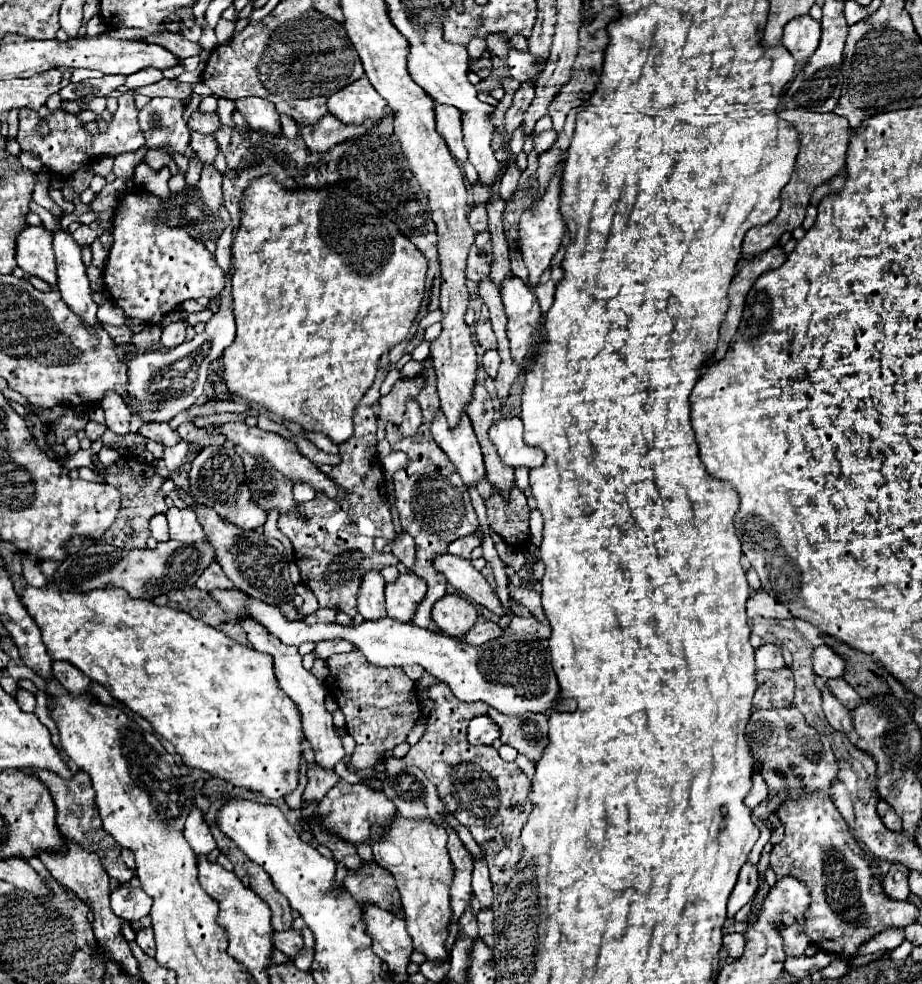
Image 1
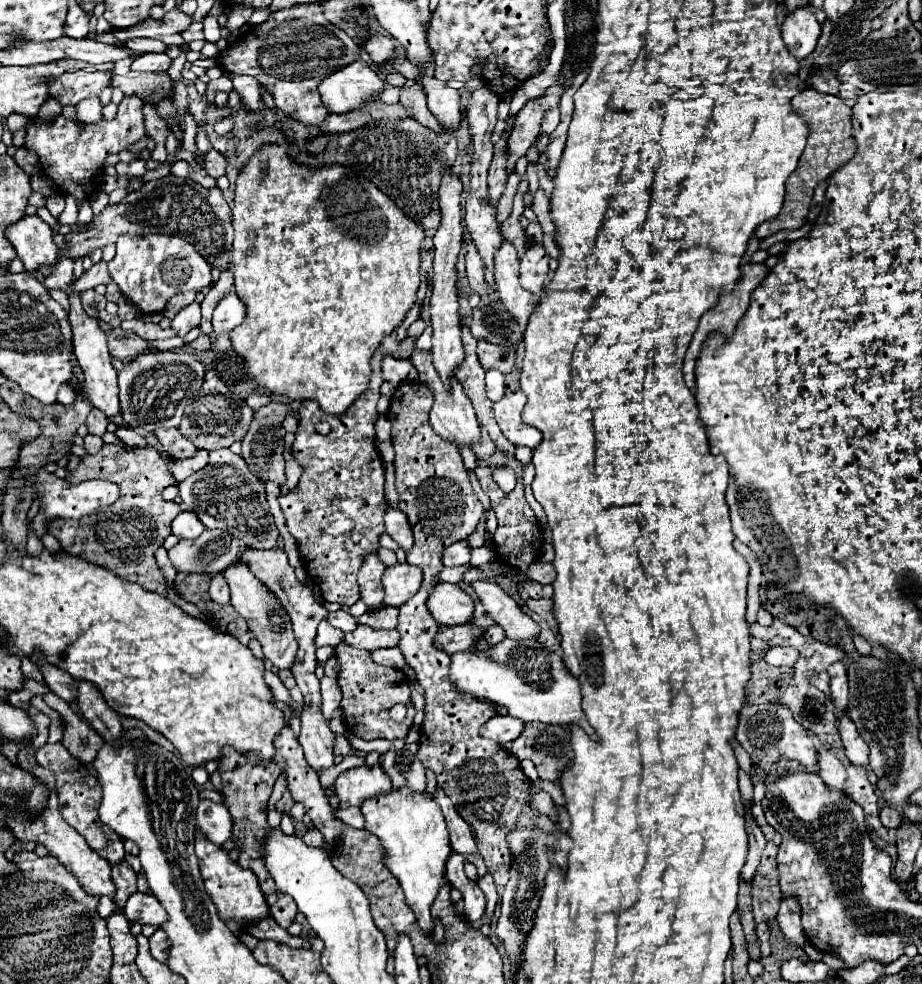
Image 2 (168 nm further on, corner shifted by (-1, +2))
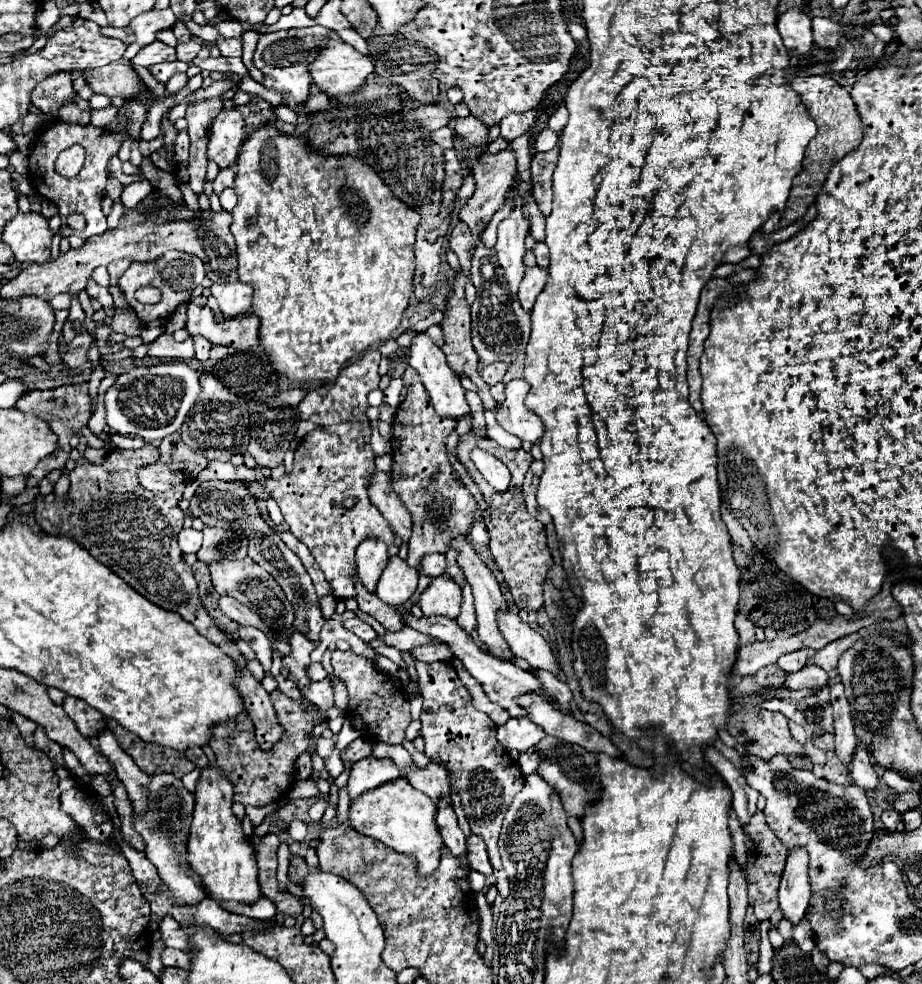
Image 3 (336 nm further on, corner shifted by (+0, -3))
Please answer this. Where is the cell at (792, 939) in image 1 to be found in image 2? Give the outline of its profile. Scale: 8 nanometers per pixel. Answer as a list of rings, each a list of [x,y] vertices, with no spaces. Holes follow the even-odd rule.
[[[788,897],[782,901],[780,911],[776,915],[776,921],[778,921],[784,937],[792,945],[796,945],[796,947],[806,945],[806,935],[804,935],[802,925],[800,925],[800,905],[794,901],[794,897]]]

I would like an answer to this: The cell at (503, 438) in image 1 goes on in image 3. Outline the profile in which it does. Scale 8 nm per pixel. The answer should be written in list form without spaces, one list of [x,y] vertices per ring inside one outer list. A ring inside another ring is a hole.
[[[511,380],[505,388],[505,394],[507,398],[497,410],[497,422],[507,432],[535,444],[543,436],[543,422],[539,420],[539,416],[535,416],[535,412],[525,406],[525,396],[529,394],[527,380]]]

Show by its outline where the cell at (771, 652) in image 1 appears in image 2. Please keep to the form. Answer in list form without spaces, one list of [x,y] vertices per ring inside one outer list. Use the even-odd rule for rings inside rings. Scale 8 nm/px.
[[[770,647],[764,655],[764,661],[770,665],[794,665],[798,659],[798,651],[792,647]]]

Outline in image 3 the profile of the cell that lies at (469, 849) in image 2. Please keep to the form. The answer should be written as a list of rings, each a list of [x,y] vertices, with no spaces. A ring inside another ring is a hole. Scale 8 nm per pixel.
[[[429,762],[425,768],[411,764],[411,768],[407,768],[407,780],[413,788],[433,798],[433,802],[437,802],[441,796],[449,798],[449,776],[443,764]]]

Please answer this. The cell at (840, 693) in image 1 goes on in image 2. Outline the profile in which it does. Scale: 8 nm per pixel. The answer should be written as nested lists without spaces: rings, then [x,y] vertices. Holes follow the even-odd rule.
[[[822,671],[822,673],[818,673],[818,675],[812,675],[812,677],[810,677],[810,683],[814,683],[824,695],[830,697],[830,677],[828,677],[826,671]]]

